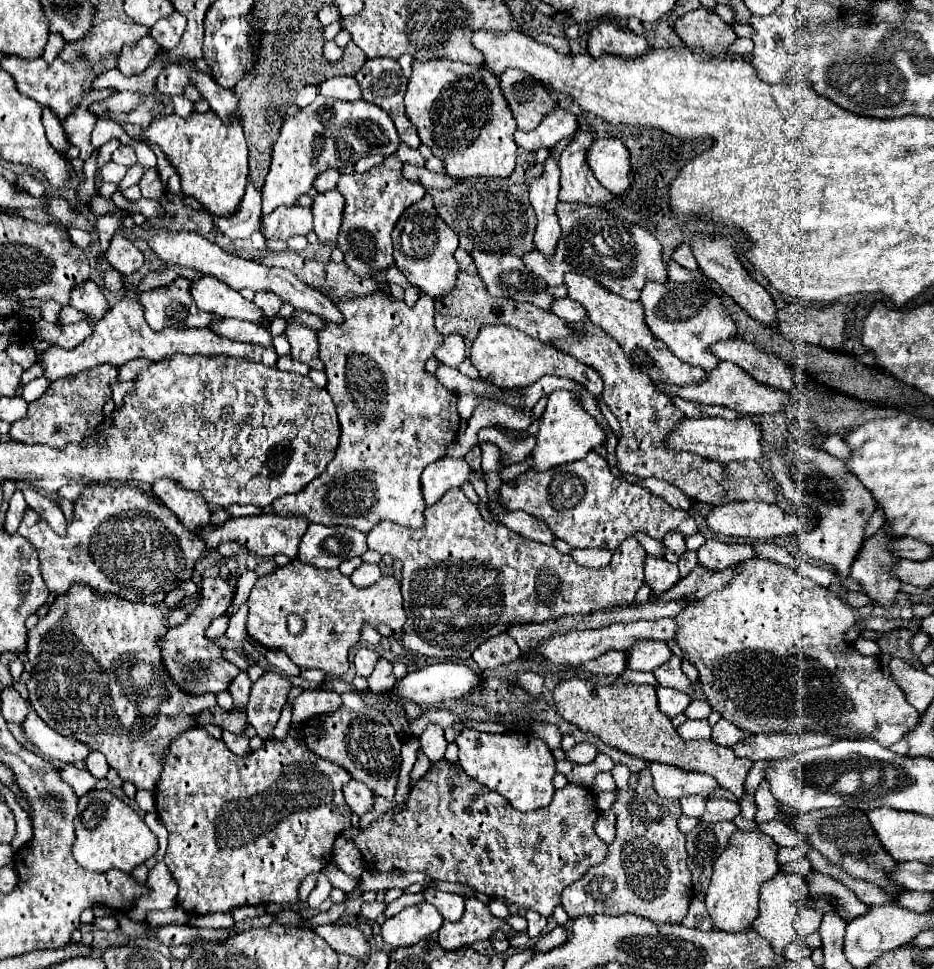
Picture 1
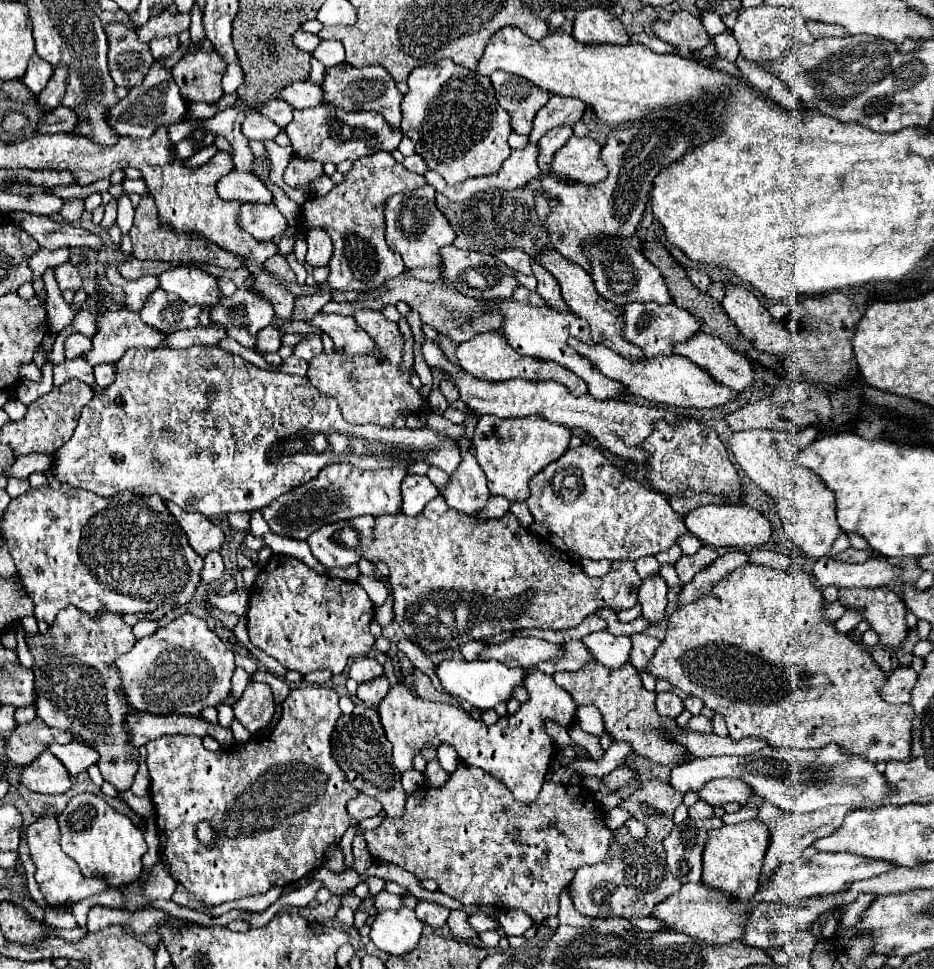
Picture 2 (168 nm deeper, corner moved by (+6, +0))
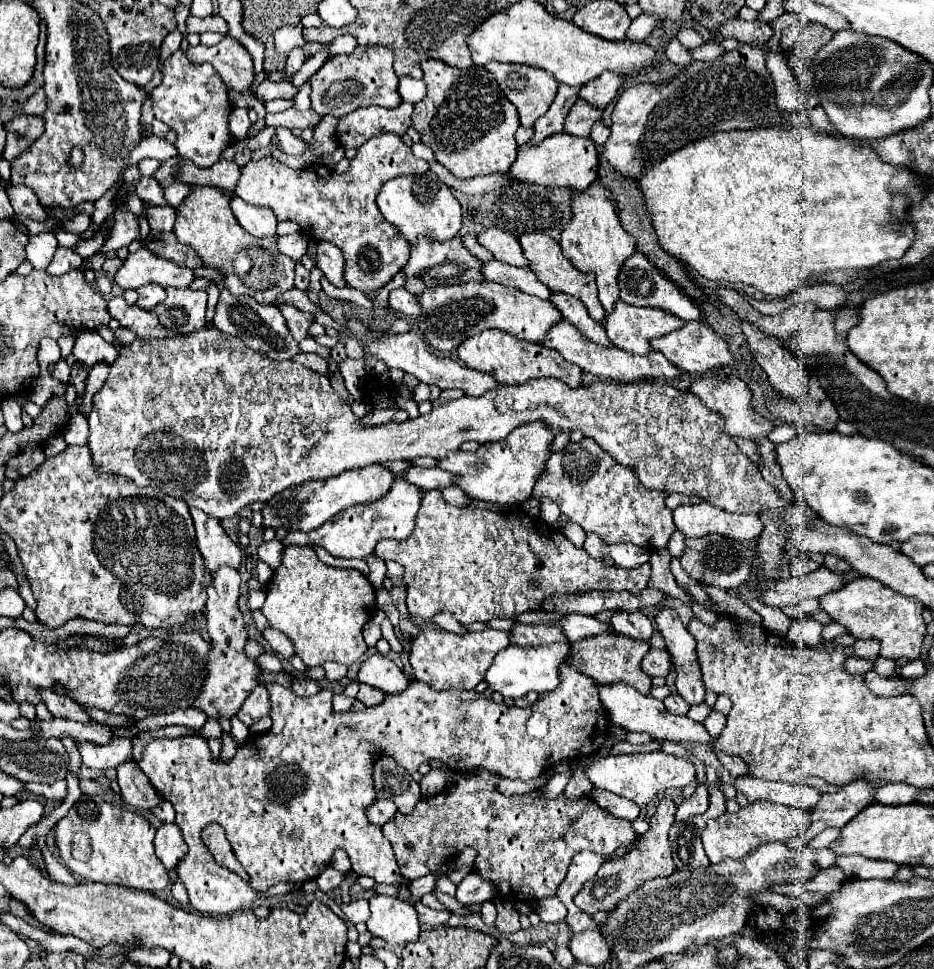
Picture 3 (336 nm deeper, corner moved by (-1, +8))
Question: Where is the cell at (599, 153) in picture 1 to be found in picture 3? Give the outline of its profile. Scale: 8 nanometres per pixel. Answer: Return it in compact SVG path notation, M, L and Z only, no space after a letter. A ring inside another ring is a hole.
M559 132L545 138L537 146L519 146L517 160L511 166L511 176L541 186L565 186L585 190L585 186L589 186L597 178L597 166L599 166L597 158L599 158L597 146L591 138L577 138Z

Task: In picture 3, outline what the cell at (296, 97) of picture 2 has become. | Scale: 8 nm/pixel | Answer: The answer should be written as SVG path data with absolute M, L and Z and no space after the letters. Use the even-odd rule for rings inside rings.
M261 82L255 90L255 94L267 102L267 100L273 100L273 98L295 98L299 92L297 86L293 86L291 82Z

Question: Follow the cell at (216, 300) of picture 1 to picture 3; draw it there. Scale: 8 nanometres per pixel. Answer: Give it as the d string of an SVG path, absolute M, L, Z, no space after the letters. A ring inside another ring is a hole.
M141 246L133 254L129 254L125 264L121 266L121 270L115 274L115 282L125 290L127 288L135 290L149 282L155 282L163 288L167 288L167 286L189 288L195 278L197 276L191 268L177 266L175 262L169 262L165 258L157 258L145 246Z

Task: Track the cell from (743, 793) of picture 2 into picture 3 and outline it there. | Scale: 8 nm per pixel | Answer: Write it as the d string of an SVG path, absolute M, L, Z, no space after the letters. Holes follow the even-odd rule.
M749 774L735 778L735 788L749 802L769 800L769 802L779 802L785 806L801 808L801 810L811 810L819 800L819 790L815 790L811 786L763 780L763 778L749 778Z

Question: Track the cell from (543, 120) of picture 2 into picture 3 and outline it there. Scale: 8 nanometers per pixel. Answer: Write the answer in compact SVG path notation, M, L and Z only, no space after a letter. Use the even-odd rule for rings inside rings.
M601 74L599 78L595 78L587 86L583 86L579 90L577 98L603 110L615 98L615 94L621 86L623 86L623 80L617 74Z

